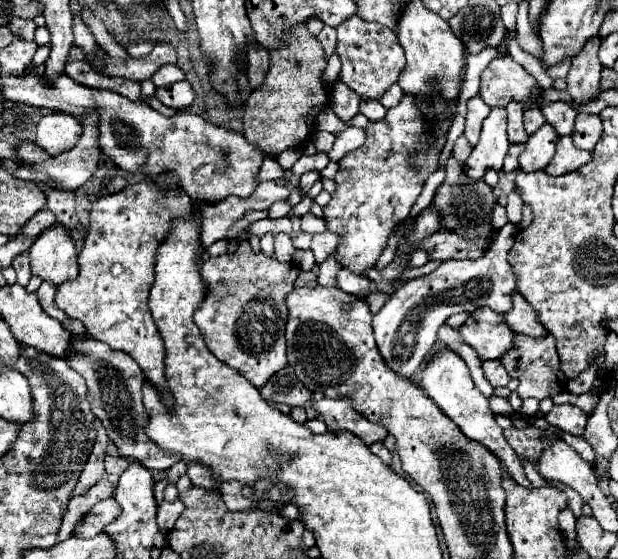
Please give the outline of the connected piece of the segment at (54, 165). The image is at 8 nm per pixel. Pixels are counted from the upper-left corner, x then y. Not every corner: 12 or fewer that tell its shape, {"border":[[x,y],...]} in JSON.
{"border":[[97,114],[83,116],[79,142],[45,156],[23,142],[17,156],[65,190],[85,184],[101,162]]}

